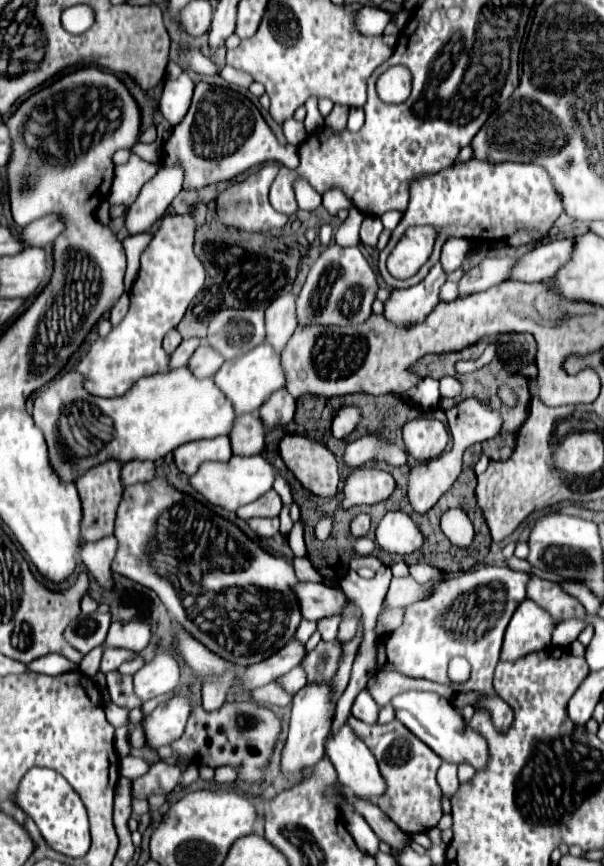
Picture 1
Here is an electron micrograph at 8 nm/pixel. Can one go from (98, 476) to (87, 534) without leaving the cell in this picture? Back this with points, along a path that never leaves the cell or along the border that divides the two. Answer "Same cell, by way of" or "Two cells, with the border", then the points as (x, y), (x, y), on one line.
Same cell, by way of (89, 504)

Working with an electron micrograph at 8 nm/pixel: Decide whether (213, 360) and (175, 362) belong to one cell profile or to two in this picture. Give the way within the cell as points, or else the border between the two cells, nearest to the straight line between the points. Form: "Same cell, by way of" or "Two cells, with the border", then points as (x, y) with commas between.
Two cells, with the border (187, 366), (188, 360), (190, 360), (192, 354), (196, 351), (196, 348), (198, 348), (198, 346), (201, 345), (202, 342)

